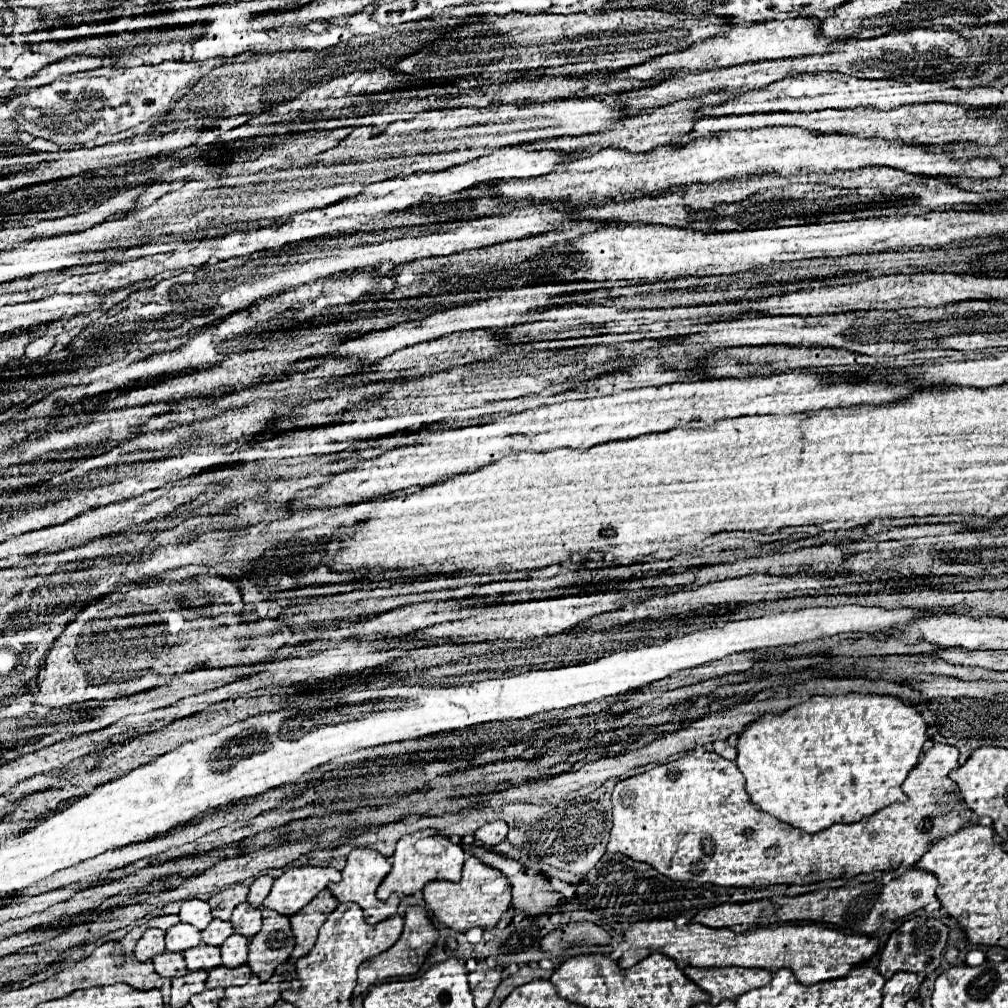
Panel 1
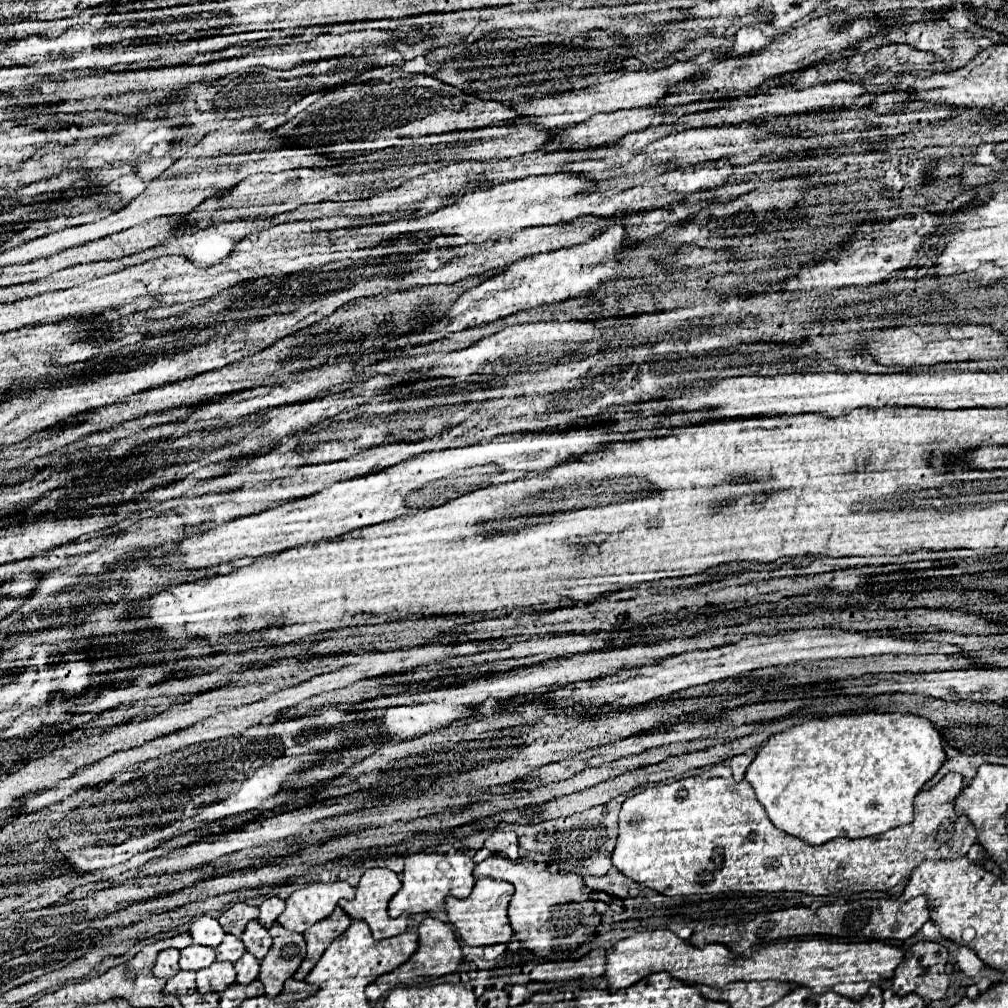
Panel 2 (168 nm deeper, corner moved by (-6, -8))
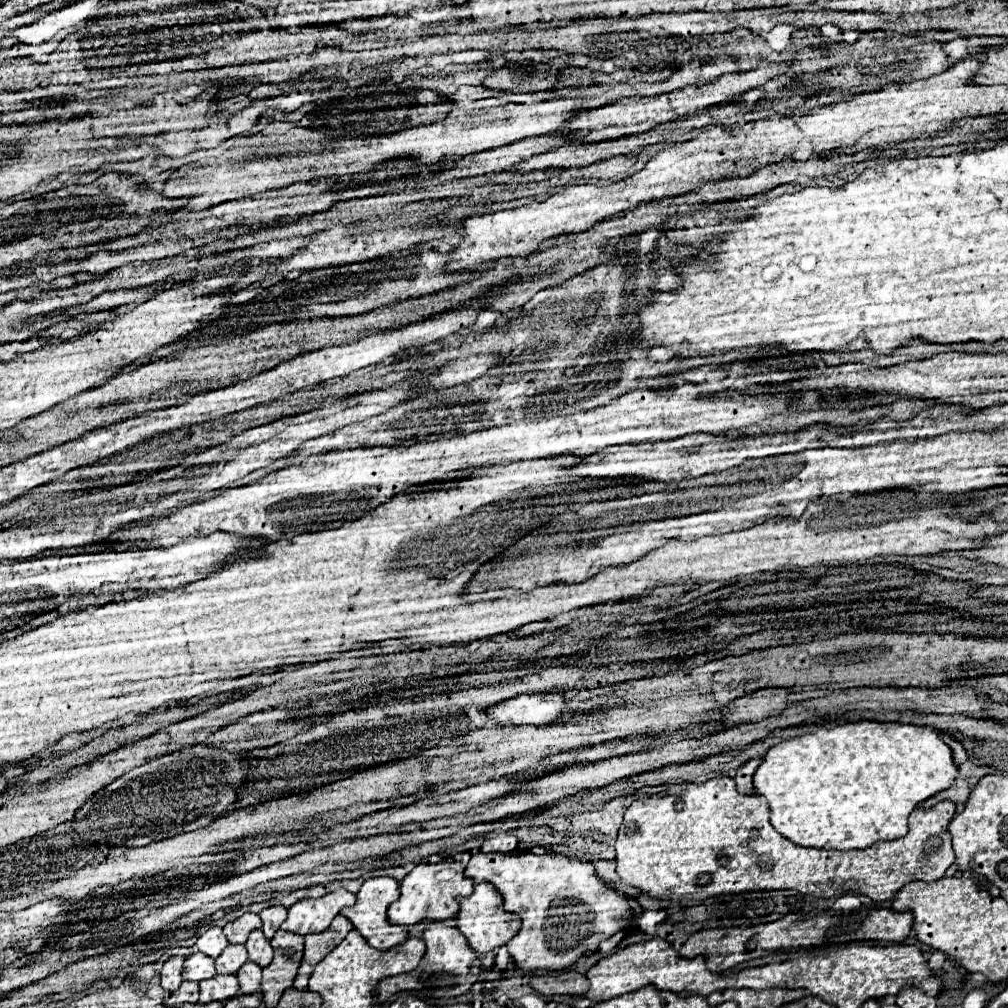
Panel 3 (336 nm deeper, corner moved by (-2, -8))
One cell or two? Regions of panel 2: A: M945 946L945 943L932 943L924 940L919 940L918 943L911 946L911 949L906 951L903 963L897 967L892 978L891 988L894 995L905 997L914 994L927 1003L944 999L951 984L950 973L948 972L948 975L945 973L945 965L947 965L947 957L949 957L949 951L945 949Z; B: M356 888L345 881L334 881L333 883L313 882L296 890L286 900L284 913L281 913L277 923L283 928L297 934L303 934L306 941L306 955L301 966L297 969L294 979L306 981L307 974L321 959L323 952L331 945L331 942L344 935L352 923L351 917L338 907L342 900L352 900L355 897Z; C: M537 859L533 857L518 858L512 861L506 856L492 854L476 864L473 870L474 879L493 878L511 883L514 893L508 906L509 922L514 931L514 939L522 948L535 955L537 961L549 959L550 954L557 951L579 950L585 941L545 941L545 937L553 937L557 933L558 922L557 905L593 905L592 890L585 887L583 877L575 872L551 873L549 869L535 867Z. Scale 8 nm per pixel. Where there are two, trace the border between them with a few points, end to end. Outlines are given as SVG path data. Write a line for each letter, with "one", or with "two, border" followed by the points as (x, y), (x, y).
A: one
B: two, border (337, 907), (322, 920), (319, 920), (301, 933)
C: one

